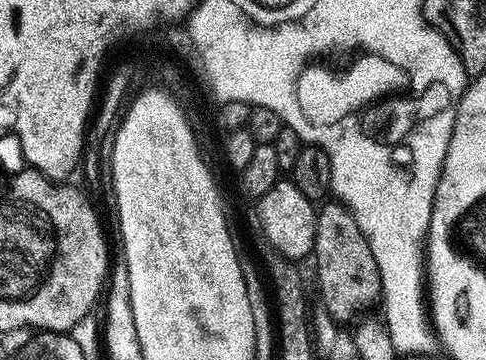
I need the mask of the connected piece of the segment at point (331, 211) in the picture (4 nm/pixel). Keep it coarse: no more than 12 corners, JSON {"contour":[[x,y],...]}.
{"contour":[[317,210],[320,305],[337,324],[382,301],[381,277],[355,216]]}

